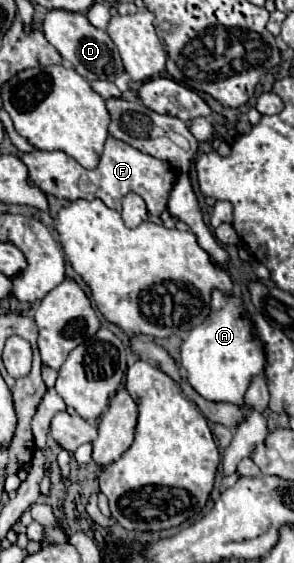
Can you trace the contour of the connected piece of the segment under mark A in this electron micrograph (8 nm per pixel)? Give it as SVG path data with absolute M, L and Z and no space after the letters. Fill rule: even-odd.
M215 290L211 308L213 310L207 320L193 328L181 344L181 368L185 370L187 382L205 400L245 406L243 396L251 378L255 374L263 374L263 346L253 338L251 322L245 318L239 298L225 296Z

